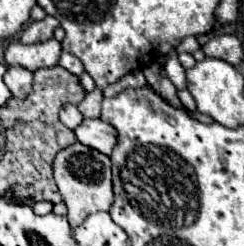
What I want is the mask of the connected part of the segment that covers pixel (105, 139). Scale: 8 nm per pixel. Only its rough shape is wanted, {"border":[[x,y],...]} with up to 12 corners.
{"border":[[85,118],[73,132],[81,144],[107,156],[117,142],[115,128]]}

